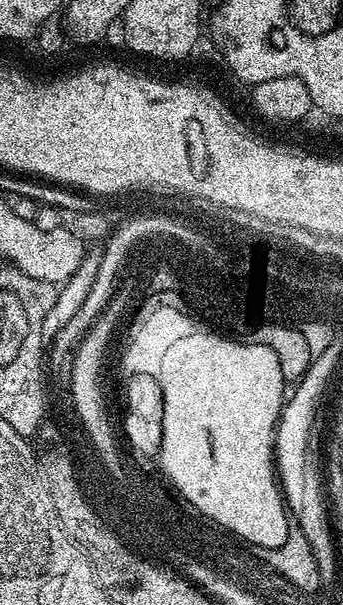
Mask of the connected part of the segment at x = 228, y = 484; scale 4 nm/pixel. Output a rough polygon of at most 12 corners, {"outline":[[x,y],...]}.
{"outline":[[216,333],[163,355],[168,474],[255,549],[285,516],[281,365]]}

